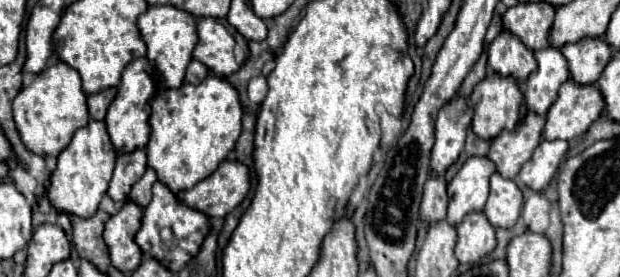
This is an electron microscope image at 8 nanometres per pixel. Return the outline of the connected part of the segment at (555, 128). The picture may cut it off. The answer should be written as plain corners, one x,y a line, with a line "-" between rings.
572,78
560,86
558,100
546,114
546,140
572,140
584,134
602,114
604,98
598,84
578,84

